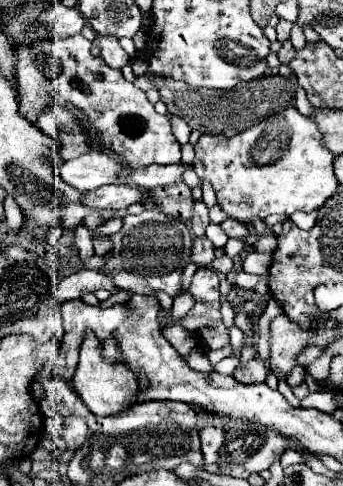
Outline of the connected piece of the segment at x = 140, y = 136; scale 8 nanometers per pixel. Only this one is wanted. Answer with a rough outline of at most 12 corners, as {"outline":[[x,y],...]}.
{"outline":[[84,35],[16,47],[20,115],[70,103],[124,167],[180,163],[168,115]]}

